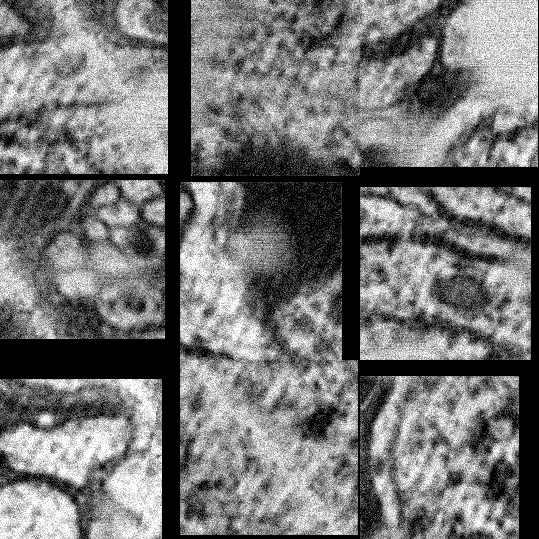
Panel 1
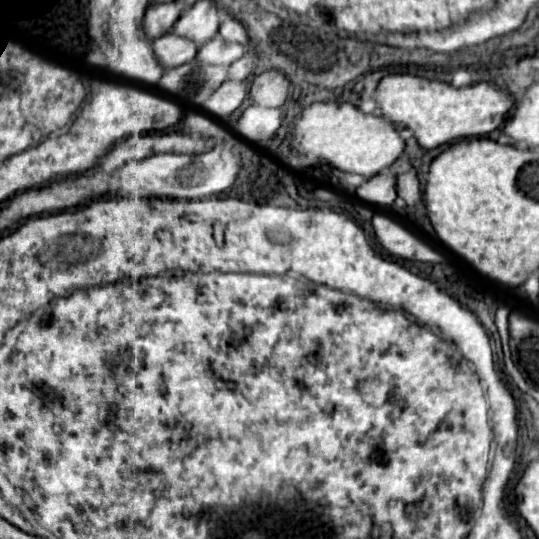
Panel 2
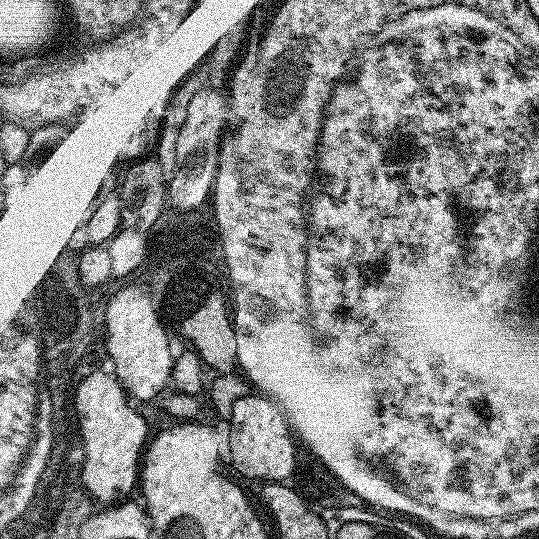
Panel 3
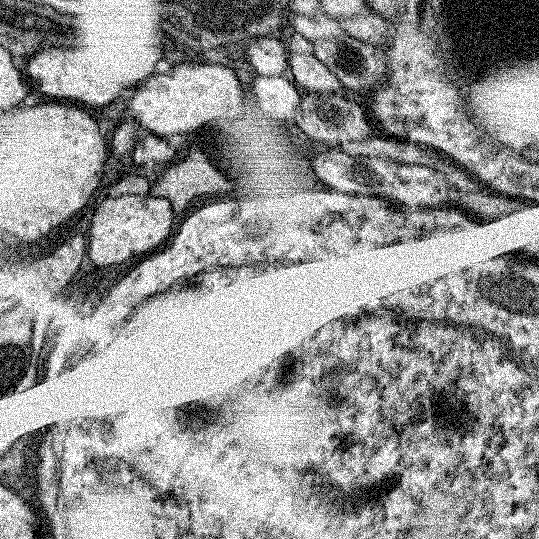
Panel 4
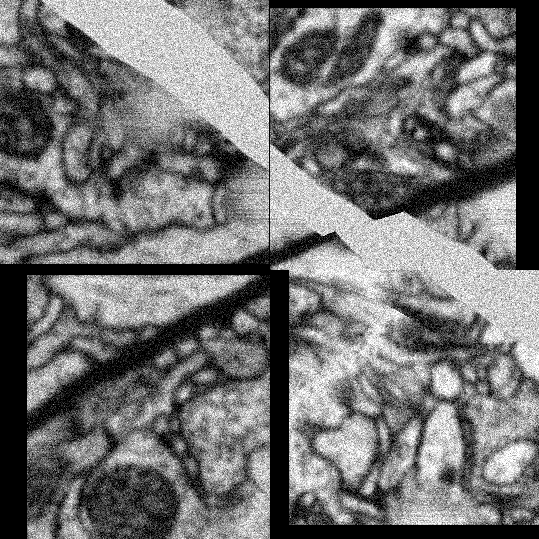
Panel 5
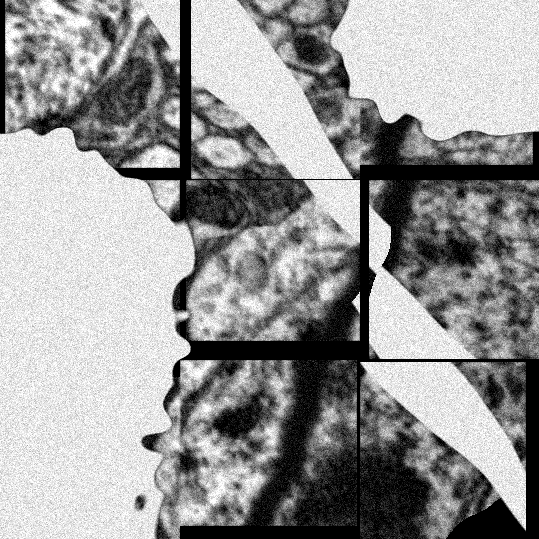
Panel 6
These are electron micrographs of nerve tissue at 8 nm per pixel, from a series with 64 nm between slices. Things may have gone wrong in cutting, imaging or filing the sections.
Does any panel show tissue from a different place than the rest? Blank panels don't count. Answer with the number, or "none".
5

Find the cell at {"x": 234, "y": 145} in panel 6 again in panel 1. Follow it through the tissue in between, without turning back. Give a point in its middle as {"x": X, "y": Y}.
{"x": 80, "y": 283}

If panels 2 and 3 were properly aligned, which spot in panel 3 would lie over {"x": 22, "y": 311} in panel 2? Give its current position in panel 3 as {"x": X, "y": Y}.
{"x": 342, "y": 52}

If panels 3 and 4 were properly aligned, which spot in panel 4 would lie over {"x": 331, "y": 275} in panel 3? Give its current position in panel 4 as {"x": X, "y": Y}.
{"x": 322, "y": 342}

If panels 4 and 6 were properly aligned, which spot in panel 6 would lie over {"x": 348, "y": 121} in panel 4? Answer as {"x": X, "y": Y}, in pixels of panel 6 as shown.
{"x": 339, "y": 105}

